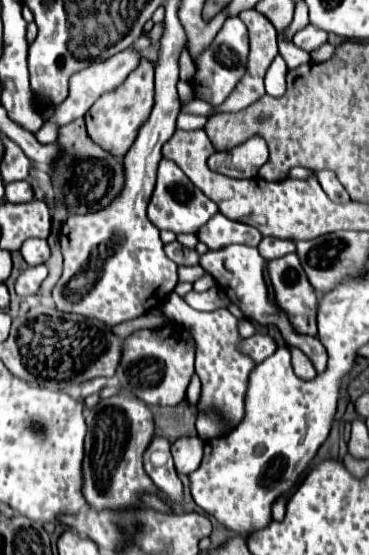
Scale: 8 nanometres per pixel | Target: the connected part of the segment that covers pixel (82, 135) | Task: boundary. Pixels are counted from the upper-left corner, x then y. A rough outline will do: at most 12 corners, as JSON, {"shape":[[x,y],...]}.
{"shape":[[83,119],[59,127],[49,165],[69,215],[119,197],[123,157],[89,139]]}

